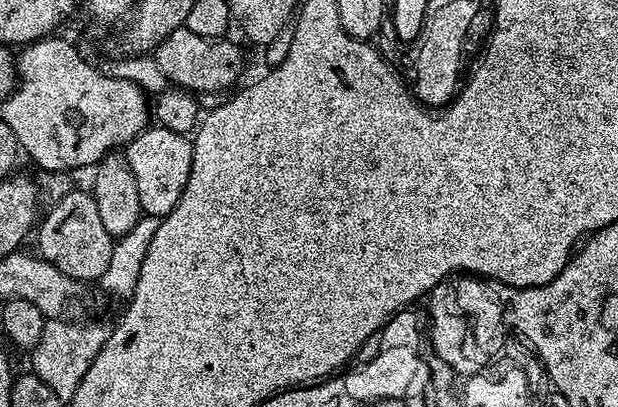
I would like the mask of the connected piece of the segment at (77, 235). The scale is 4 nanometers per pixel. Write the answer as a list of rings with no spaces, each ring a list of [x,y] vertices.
[[[73,188],[62,198],[56,199],[52,205],[53,207],[46,214],[44,211],[35,230],[38,246],[36,249],[39,251],[40,257],[44,258],[46,262],[50,262],[55,268],[59,268],[59,272],[63,272],[63,276],[71,276],[82,284],[96,283],[103,276],[103,272],[107,272],[107,264],[111,264],[111,252],[115,239],[107,232],[103,219],[99,217],[99,207],[95,205],[92,193],[88,189]]]

